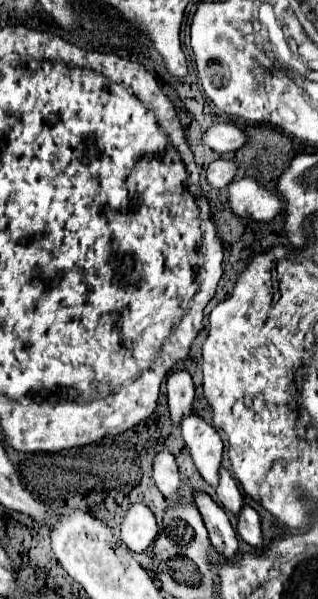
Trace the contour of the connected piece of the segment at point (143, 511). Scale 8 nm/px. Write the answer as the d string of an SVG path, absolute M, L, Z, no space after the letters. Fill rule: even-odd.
M136 503L128 509L120 531L120 537L130 551L144 553L158 537L158 523L146 505Z

